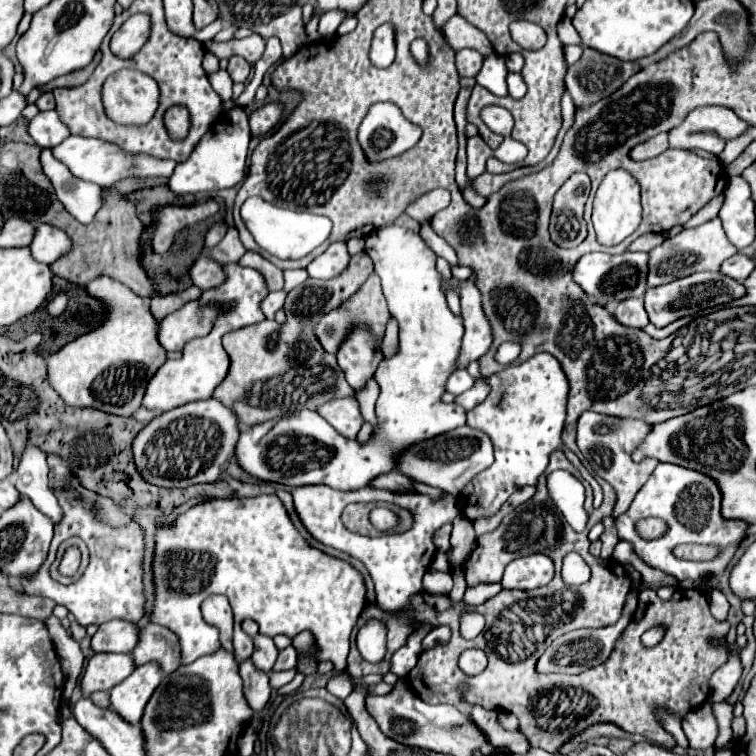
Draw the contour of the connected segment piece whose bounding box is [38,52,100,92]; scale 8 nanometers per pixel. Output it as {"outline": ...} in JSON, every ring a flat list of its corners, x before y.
{"outline":[[100,52,94,56,94,60,92,60,88,66,84,66,84,68,80,68,80,70,74,70,74,72,70,72,68,76,56,78,54,82,48,82,48,84,38,86,38,88,40,88,42,92,52,92,52,90,58,88,58,86,80,86,80,84,84,84,84,82,88,80,88,76,92,76,92,72,94,72,94,68,96,68,98,62,100,62]]}

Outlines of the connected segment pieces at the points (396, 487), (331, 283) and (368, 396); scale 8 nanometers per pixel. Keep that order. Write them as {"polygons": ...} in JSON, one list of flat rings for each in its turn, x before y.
{"polygons":[[[386,472,384,476,378,476,376,480,372,480,370,484,372,488,388,488,390,492,412,492,414,490,414,484,402,476,400,472]],[[358,252,350,258,350,266,334,280,308,278,290,290,286,296,290,298,286,300,286,314,290,316,284,326,264,320,260,324,232,330,222,338,222,346,230,358,230,370,224,382,218,384,214,398,234,410,240,428,250,428,256,422,266,422,286,412,298,412,304,408,316,410,316,406,332,398,354,396,354,390,348,386,336,356,322,350,312,334,312,328,322,314,348,300,348,296,362,286,372,270,374,266,368,254]],[[373,377,366,382,364,388,356,390,356,400,360,402,360,410,362,410,364,422,368,422,372,426,372,432,376,430,376,424,378,424,376,414,374,414,374,404,376,404,378,392,380,392,380,388]]]}

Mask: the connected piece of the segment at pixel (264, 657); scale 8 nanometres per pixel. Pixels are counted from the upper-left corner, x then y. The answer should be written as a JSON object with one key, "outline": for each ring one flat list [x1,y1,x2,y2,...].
{"outline":[[252,620,246,622,246,628,244,628,244,630,254,638,252,664,254,664,256,670,260,670,260,672,270,672,270,670,272,670,272,664,275,663,279,653,273,639,258,634,258,626,256,626]]}

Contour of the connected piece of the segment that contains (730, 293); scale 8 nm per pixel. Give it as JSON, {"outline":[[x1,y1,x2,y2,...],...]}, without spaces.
{"outline":[[696,272,692,276,686,276,686,278,656,286,656,288,648,288,646,294,644,294,644,308,648,312,650,322,656,328,664,328,664,326,672,324,678,318,692,316,692,314,698,314,706,308,726,304,734,298,740,298,740,296,744,296,744,292,746,290,740,282,724,276,722,272]]}

